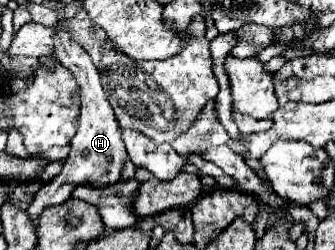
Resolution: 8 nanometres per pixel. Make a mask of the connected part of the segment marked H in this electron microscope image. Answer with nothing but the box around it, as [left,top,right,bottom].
[27,20,129,224]

